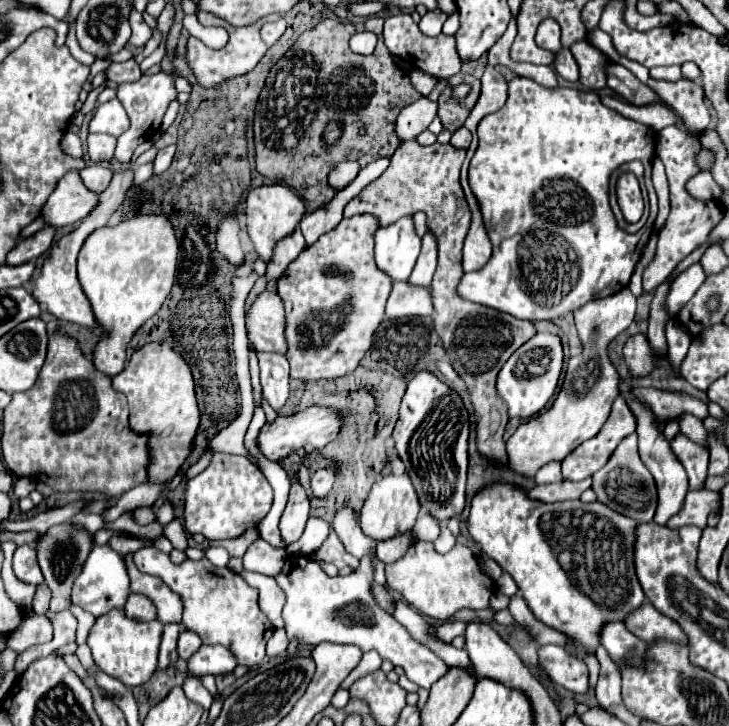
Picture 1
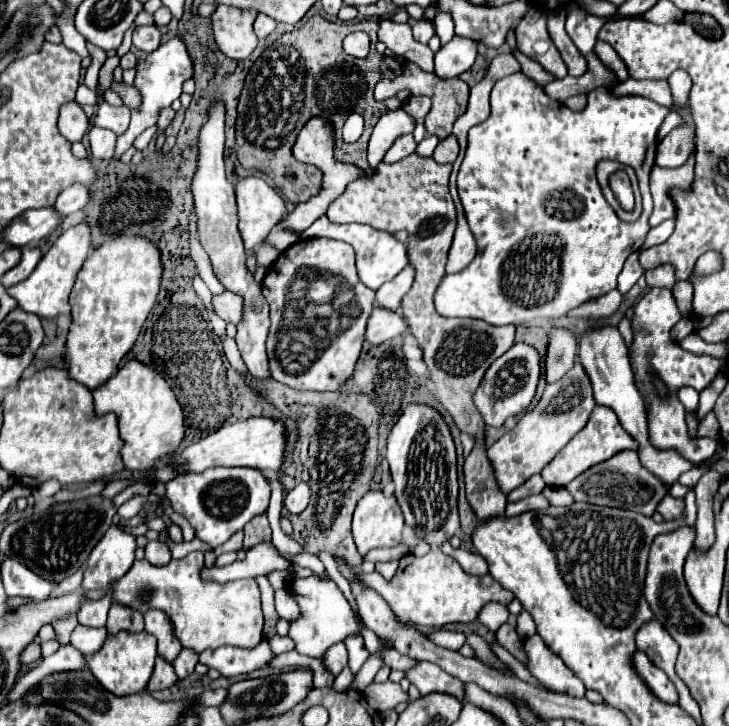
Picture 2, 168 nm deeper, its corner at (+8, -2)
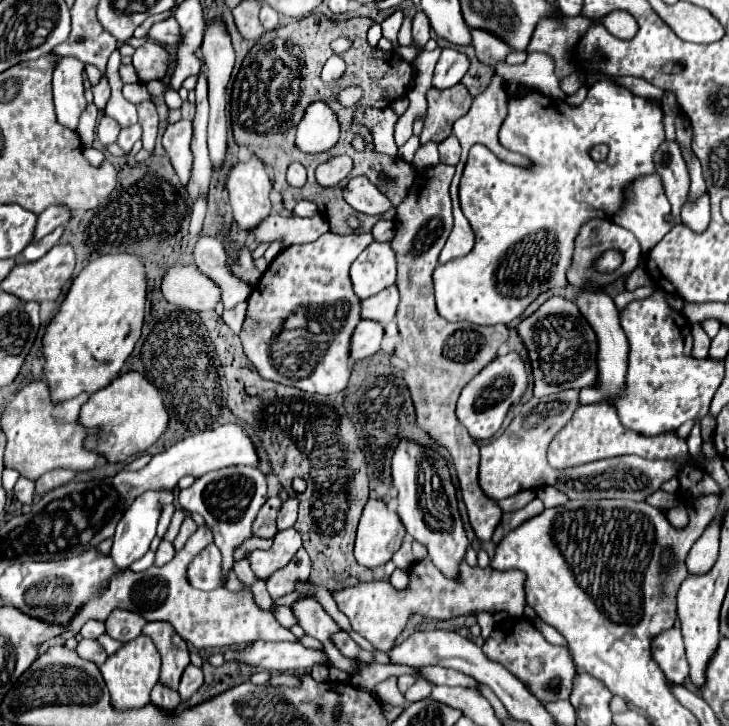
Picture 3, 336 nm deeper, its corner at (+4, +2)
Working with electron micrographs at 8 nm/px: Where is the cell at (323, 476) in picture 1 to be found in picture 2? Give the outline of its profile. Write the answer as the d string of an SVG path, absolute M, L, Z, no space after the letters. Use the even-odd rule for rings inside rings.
M301 481L297 483L295 489L291 489L285 497L285 507L289 509L289 513L301 513L311 501L311 487L309 483Z

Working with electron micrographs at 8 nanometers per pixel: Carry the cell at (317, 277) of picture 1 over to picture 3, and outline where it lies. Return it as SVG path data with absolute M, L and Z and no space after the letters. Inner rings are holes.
M325 233L313 243L289 245L275 257L247 299L247 317L239 333L247 359L263 379L317 395L335 395L347 387L351 375L349 341L361 321L361 301L353 293L349 267L369 247L369 241L373 241L371 233ZM305 313L309 313L305 319L315 319L305 325L311 329L283 329L289 317Z

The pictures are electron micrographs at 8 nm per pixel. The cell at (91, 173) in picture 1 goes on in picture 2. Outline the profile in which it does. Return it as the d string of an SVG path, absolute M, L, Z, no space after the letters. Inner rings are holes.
M73 183L65 191L61 191L61 195L55 201L55 209L65 217L69 213L85 209L89 201L91 201L89 187L81 187L81 183Z

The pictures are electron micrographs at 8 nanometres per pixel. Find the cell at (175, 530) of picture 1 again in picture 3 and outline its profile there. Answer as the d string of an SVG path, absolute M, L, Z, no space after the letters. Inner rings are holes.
M187 515L185 521L183 521L183 525L181 525L181 529L179 529L179 535L177 535L175 541L173 541L175 551L179 551L179 549L185 545L185 541L187 541L195 531L197 531L197 525L195 525L195 521L191 519L191 515Z

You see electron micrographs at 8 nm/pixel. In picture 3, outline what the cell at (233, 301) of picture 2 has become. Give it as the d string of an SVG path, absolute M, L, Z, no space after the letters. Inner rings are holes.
M195 265L169 267L163 275L159 291L167 303L187 311L215 309L217 301L221 301L219 287Z

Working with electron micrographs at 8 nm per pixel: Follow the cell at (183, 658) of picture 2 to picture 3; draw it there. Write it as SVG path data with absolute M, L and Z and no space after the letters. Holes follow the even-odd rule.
M189 665L181 677L181 685L179 685L179 695L183 701L187 701L199 687L203 685L203 671L199 667Z

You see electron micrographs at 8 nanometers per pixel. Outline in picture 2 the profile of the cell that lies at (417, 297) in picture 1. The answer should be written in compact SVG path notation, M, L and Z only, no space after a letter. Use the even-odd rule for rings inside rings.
M375 307L367 323L367 341L371 345L381 345L405 329L407 327L405 319L401 319L401 311L385 311L385 307Z

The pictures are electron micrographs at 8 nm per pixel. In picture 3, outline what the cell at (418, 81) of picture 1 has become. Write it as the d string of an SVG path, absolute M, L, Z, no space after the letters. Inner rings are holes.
M459 83L445 91L437 91L431 87L427 93L427 101L429 109L423 119L423 133L419 137L421 145L429 141L441 143L445 137L449 137L453 123L469 111L473 99L465 85Z

